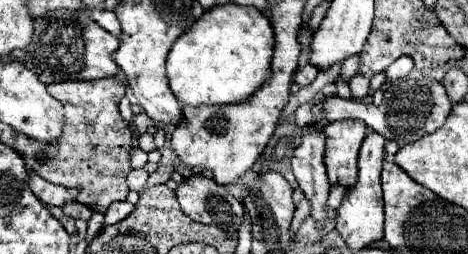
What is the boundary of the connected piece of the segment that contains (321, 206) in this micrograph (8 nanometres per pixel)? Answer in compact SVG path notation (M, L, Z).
M306 125L302 133L302 145L294 149L290 159L292 173L296 175L300 189L312 205L314 219L324 225L328 217L326 201L330 191L330 183L324 171L324 133L320 129L312 129L310 125Z

